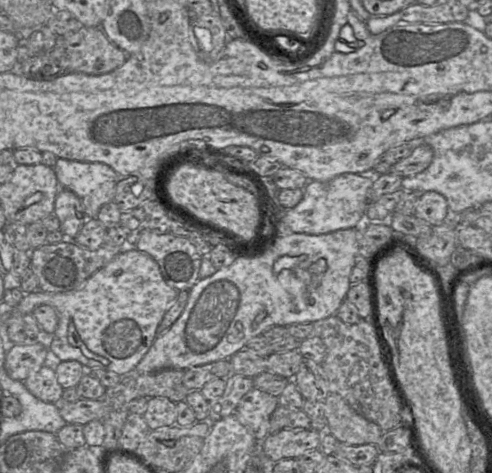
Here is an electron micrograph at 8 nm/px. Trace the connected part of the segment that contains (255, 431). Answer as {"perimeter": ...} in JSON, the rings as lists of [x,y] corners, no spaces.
{"perimeter":[[[254,387],[241,398],[234,415],[261,442],[269,435],[270,418],[278,406],[278,397]]]}

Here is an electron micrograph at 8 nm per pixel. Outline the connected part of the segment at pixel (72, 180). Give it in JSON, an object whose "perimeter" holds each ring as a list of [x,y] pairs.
{"perimeter":[[[58,158],[53,169],[60,189],[67,189],[83,199],[88,218],[96,218],[101,207],[113,201],[117,183],[122,179],[103,163]]]}

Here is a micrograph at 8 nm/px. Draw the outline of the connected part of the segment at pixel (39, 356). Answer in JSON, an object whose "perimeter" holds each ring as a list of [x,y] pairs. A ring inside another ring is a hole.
{"perimeter":[[[43,340],[31,344],[14,344],[5,354],[4,367],[10,378],[25,381],[47,362],[48,349]]]}

